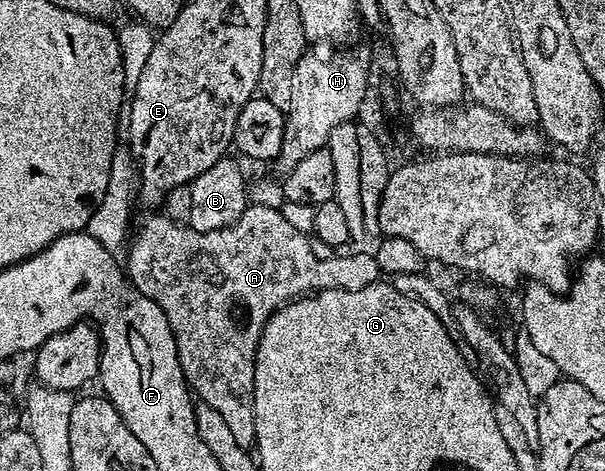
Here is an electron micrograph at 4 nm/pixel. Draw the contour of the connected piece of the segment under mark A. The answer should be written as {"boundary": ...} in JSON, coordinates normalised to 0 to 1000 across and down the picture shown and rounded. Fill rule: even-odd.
{"boundary":[[[425,433],[408,435],[407,448],[397,459],[397,467],[390,467],[382,480],[372,480],[362,488],[319,488],[312,476],[296,476],[276,463],[273,452],[255,450],[250,463],[241,463],[235,471],[235,482],[228,488],[228,499],[221,505],[221,516],[215,522],[215,565],[212,563],[212,582],[223,607],[235,624],[243,624],[255,641],[264,645],[264,654],[274,671],[284,696],[284,705],[291,713],[291,739],[298,756],[298,773],[302,790],[307,792],[307,809],[316,830],[324,832],[326,843],[336,856],[350,866],[357,866],[357,875],[364,875],[364,883],[370,883],[370,894],[377,900],[377,909],[383,915],[383,926],[390,926],[390,943],[408,951],[421,945],[420,919],[423,917],[423,900],[420,898],[420,756],[426,739],[428,703],[440,688],[443,662],[451,662],[463,650],[473,648],[474,641],[504,626],[507,620],[524,620],[534,614],[532,573],[519,558],[519,531],[512,524],[512,514],[504,495],[491,488],[466,456],[464,444],[456,437],[428,437]],[[387,650],[407,650],[407,658],[413,669],[407,675],[407,686],[392,684],[387,677]]]}

